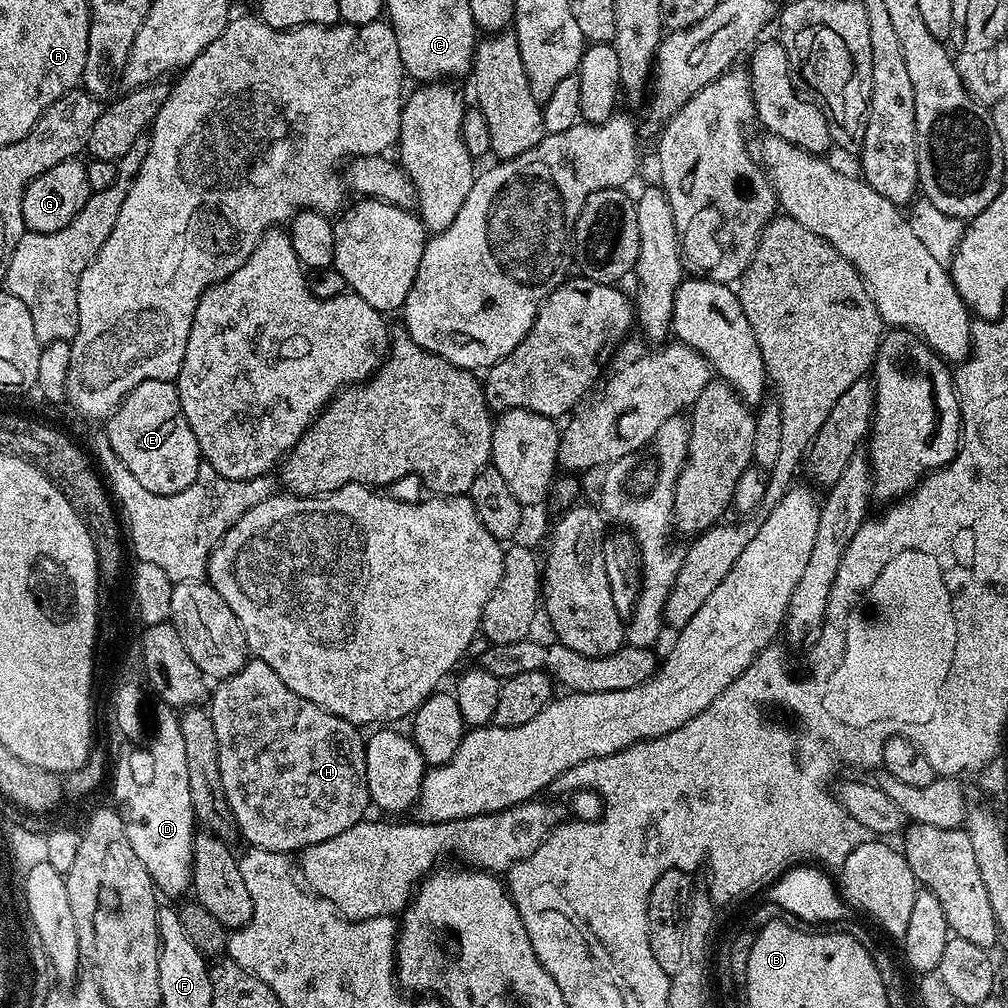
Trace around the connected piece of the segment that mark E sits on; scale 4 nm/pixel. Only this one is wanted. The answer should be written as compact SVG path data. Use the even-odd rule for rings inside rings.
M147 380L124 397L116 411L107 417L106 435L114 454L154 494L169 496L186 490L196 483L202 467L198 438L182 414L182 402L178 398L175 383L170 380Z

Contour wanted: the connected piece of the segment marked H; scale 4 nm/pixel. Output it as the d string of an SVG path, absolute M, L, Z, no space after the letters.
M255 658L249 659L236 673L219 681L211 689L210 711L214 722L214 734L218 734L218 766L222 774L222 790L236 819L239 835L241 837L244 835L251 847L296 854L318 842L326 842L326 838L334 838L334 834L342 834L342 830L350 830L350 826L365 819L367 812L364 811L370 808L364 753L366 740L363 735L360 737L361 729L357 725L322 710L322 706L314 702L306 702L306 698L302 698L302 694L294 694L294 690L290 690L290 686L286 686L286 682L282 682L282 678L278 678L278 674L274 674L270 666L266 666L266 662Z

